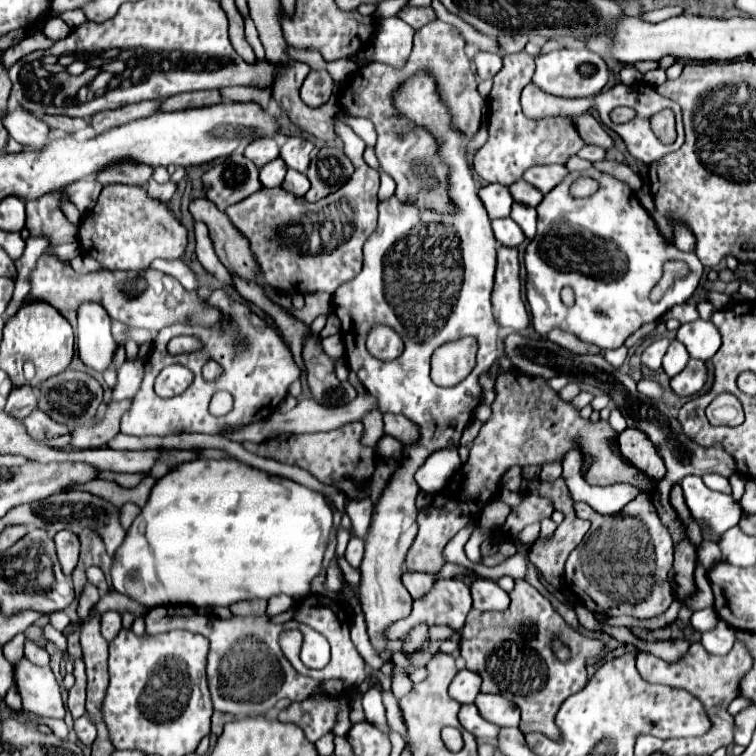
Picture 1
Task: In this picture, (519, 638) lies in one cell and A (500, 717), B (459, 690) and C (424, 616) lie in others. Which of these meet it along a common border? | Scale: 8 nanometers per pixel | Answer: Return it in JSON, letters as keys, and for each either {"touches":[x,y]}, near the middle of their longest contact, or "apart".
{"A":{"touches":[508,700]},"B":{"touches":[474,672]},"C":{"touches":[463,624]}}

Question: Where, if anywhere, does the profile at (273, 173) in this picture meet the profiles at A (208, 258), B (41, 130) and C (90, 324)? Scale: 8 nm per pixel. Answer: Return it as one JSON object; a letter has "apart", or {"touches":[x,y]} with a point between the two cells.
{"A":"apart","B":"apart","C":"apart"}

